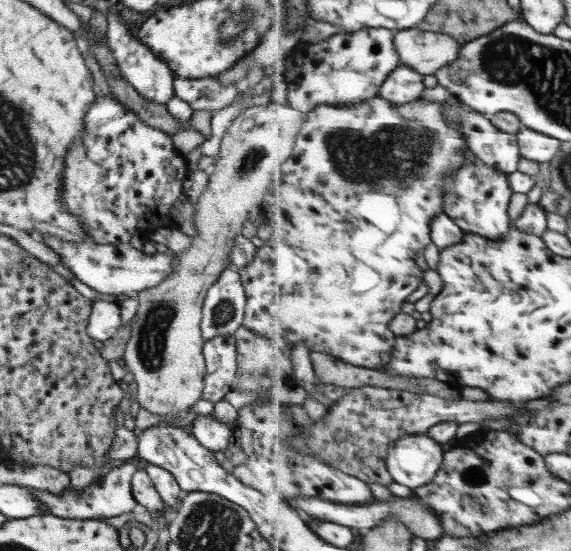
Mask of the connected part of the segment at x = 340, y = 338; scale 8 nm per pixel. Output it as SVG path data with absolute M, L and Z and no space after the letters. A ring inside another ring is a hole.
M381 96L351 107L321 105L306 114L306 122L297 136L293 154L284 165L284 177L281 178L277 173L276 177L271 180L261 198L262 204L259 208L269 218L269 224L275 224L275 230L281 230L281 224L283 224L285 232L271 234L269 243L257 245L255 256L251 258L251 262L245 268L236 268L245 295L244 314L240 326L263 336L263 338L287 340L289 344L295 344L302 354L323 352L323 354L335 356L347 364L383 371L383 368L393 360L393 352L397 342L397 336L391 330L390 323L395 316L401 313L403 310L401 306L407 302L407 298L423 282L423 272L421 272L419 264L415 262L415 258L417 258L419 251L423 252L426 245L433 244L430 234L433 217L445 212L447 184L443 180L447 174L453 174L455 170L460 170L469 160L473 159L462 133L456 130L454 123L447 124L449 120L452 122L449 116L444 112L443 102L423 102L419 98L410 104L393 105L392 102L384 100Z

